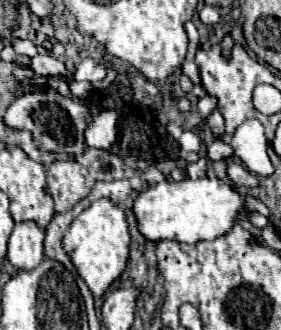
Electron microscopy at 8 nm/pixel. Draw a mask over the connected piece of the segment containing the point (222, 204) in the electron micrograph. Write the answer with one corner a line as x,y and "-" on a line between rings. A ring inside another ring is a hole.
219,178
201,180
169,180
151,184
141,190
133,204
133,214
139,232
147,240
177,240
185,244
195,244
199,240
215,240
229,232
229,228
243,216
243,198

